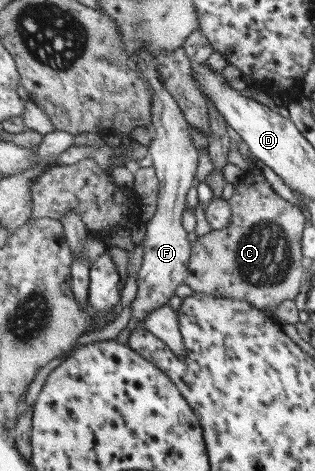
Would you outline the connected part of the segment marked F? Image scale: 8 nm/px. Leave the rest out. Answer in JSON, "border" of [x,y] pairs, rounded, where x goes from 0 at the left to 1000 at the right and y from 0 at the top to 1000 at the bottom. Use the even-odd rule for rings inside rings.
{"border":[[[463,100],[438,113],[435,136],[451,157],[473,172],[473,187],[486,193],[483,244],[486,291],[473,308],[473,333],[498,361],[508,384],[502,416],[502,446],[483,469],[467,476],[463,501],[451,510],[457,544],[448,569],[435,580],[435,628],[416,641],[435,692],[457,692],[463,673],[502,652],[530,645],[559,626],[565,607],[597,584],[594,556],[606,520],[590,507],[594,493],[571,478],[575,454],[587,448],[587,416],[603,399],[619,395],[619,361],[625,355],[629,321],[603,291],[606,272],[571,236],[571,221],[533,193],[514,155],[502,146],[498,119],[476,113]]]}

